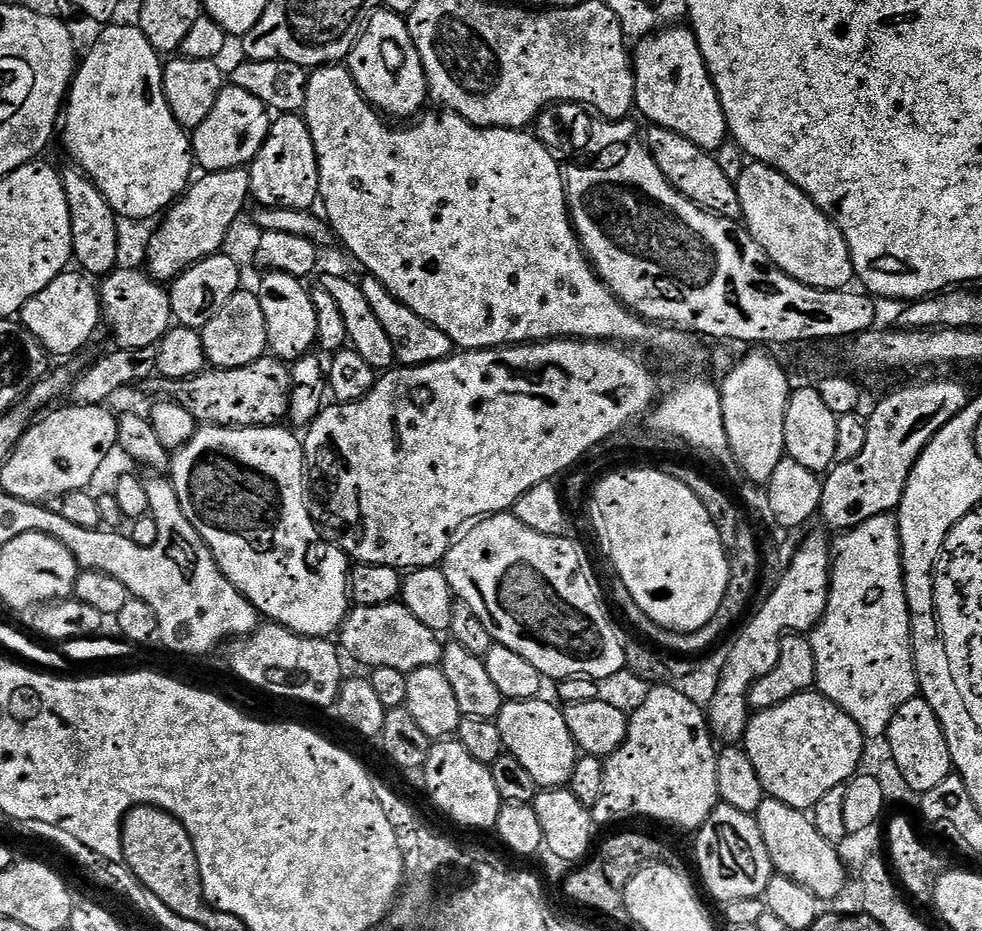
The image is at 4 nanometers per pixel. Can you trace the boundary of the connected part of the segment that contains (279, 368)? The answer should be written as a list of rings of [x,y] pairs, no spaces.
[[[265,354],[258,358],[258,362],[250,362],[250,366],[209,367],[197,376],[181,380],[157,374],[144,381],[142,391],[148,396],[156,396],[152,398],[172,400],[184,410],[190,410],[196,421],[204,426],[262,428],[279,425],[287,417],[292,397],[292,374],[285,361]]]

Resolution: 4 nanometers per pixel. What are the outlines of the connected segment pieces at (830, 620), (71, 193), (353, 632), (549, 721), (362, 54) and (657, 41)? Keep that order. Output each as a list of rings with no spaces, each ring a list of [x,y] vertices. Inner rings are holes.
[[[895,515],[875,516],[862,522],[856,528],[850,528],[839,533],[834,540],[834,559],[832,561],[832,585],[828,591],[828,605],[820,623],[812,629],[810,639],[814,650],[816,663],[816,688],[821,696],[834,702],[864,731],[865,737],[883,736],[887,733],[894,714],[898,709],[911,700],[917,699],[918,685],[916,682],[916,659],[912,657],[912,615],[908,613],[908,596],[904,593],[904,561],[900,559],[900,526]]]
[[[72,166],[68,173],[63,173],[62,179],[66,190],[66,202],[70,206],[72,255],[75,263],[80,263],[79,267],[89,277],[103,278],[117,267],[119,261],[116,260],[120,256],[120,232],[116,229],[118,217],[96,183],[89,176],[85,176],[79,167]]]
[[[400,602],[353,607],[340,626],[338,644],[369,669],[390,666],[406,674],[419,668],[437,667],[444,653],[441,637],[422,626],[422,622],[418,622],[418,618],[414,618],[414,614]]]
[[[544,699],[507,701],[495,722],[498,730],[502,730],[505,753],[522,762],[536,785],[541,789],[562,788],[567,785],[570,774],[574,774],[578,749],[563,711],[551,699]]]
[[[376,11],[364,25],[360,41],[352,47],[346,67],[361,94],[385,117],[415,117],[425,107],[423,104],[429,103],[428,79],[424,73],[422,58],[412,41],[408,21],[401,13]]]
[[[664,26],[635,41],[632,57],[632,72],[636,75],[636,102],[635,111],[641,112],[649,121],[649,125],[666,130],[674,130],[674,134],[682,134],[694,146],[702,150],[715,153],[716,148],[729,139],[730,133],[726,114],[722,110],[722,102],[718,98],[718,90],[708,73],[706,62],[702,58],[702,50],[696,41],[696,35],[691,27],[676,28],[680,26]]]

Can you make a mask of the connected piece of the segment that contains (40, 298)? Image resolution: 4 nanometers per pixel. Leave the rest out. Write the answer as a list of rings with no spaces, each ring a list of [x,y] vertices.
[[[72,271],[61,272],[50,286],[46,286],[46,290],[38,290],[38,294],[34,294],[34,298],[30,298],[18,313],[19,323],[30,330],[30,334],[34,334],[34,338],[38,338],[40,345],[53,357],[72,356],[82,351],[91,342],[96,327],[102,324],[97,285],[87,275]]]

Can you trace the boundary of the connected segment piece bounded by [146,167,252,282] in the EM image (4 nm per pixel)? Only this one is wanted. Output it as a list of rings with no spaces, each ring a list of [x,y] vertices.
[[[231,168],[221,172],[210,172],[193,179],[189,189],[167,209],[166,215],[159,221],[160,229],[152,236],[148,244],[148,265],[147,271],[153,280],[157,282],[171,282],[177,276],[181,276],[191,264],[205,260],[208,256],[215,256],[221,251],[224,239],[228,231],[236,224],[236,219],[244,212],[244,203],[249,203],[252,187],[248,177],[248,168]]]

